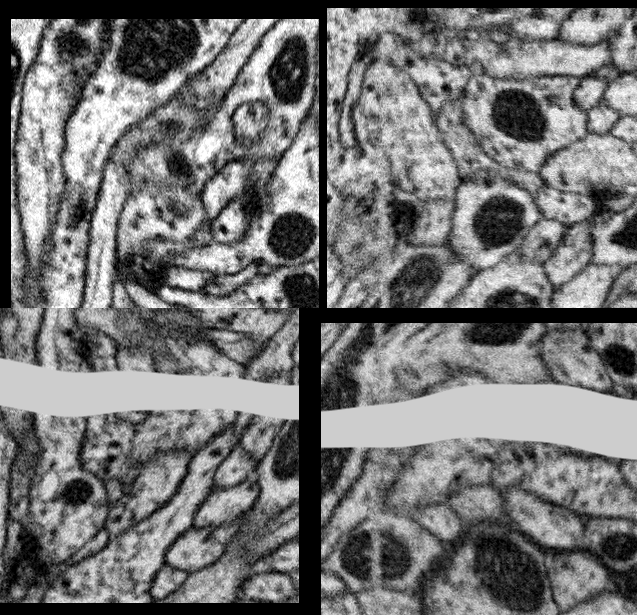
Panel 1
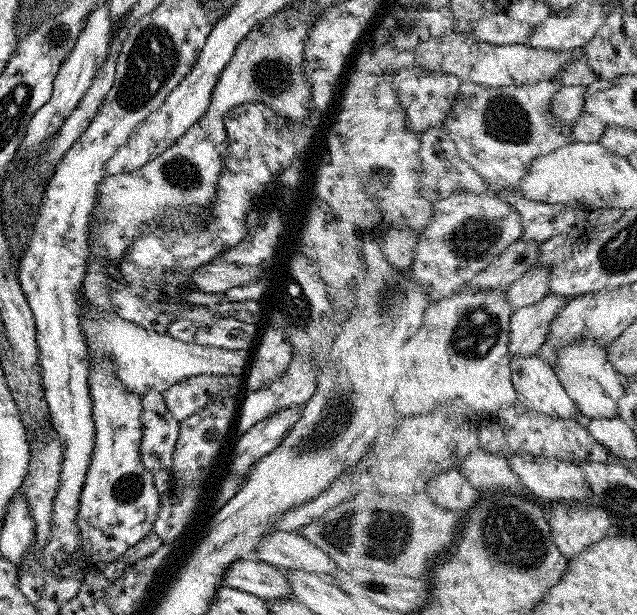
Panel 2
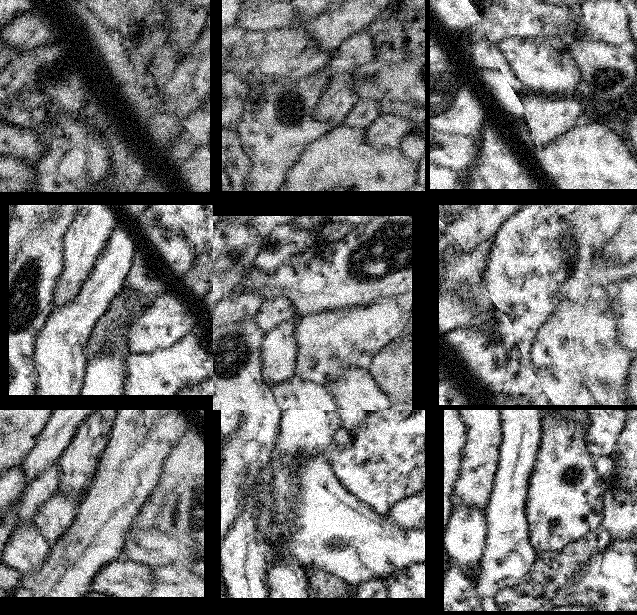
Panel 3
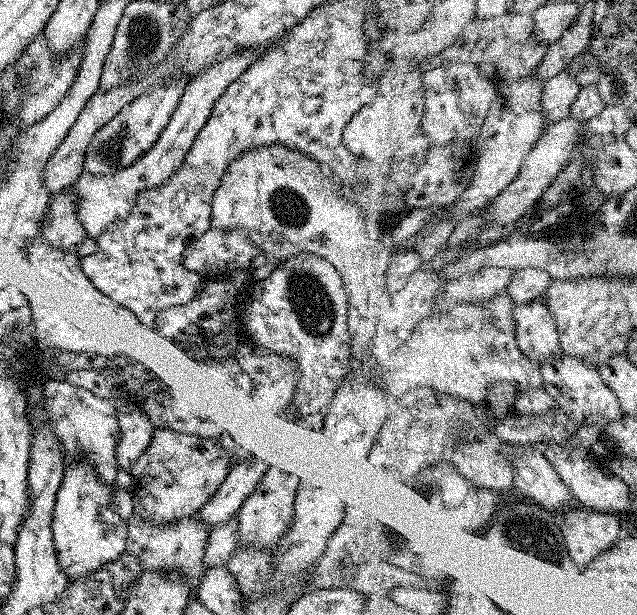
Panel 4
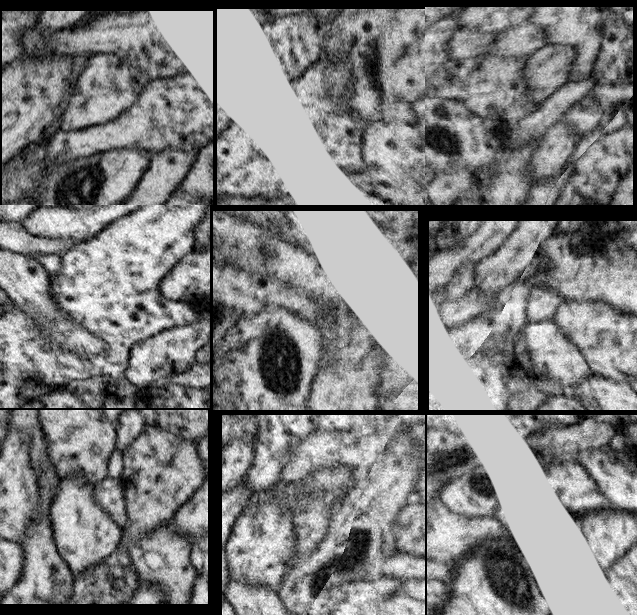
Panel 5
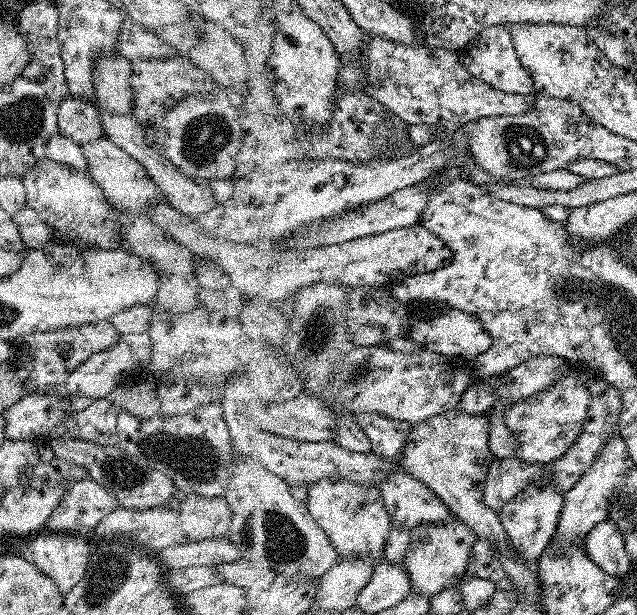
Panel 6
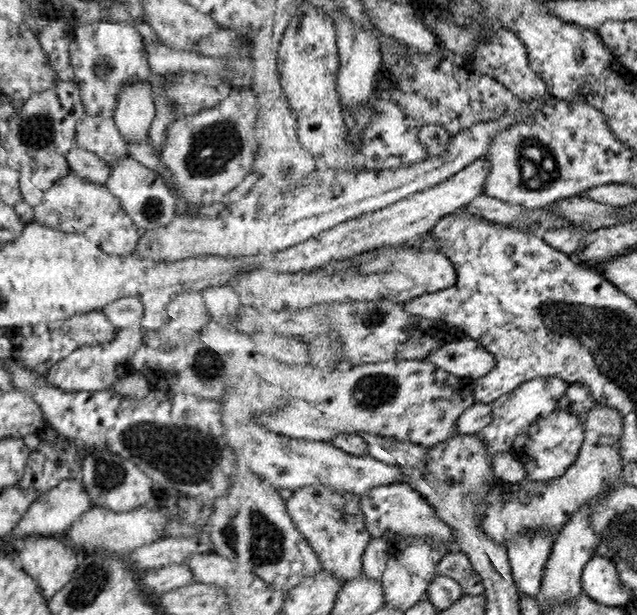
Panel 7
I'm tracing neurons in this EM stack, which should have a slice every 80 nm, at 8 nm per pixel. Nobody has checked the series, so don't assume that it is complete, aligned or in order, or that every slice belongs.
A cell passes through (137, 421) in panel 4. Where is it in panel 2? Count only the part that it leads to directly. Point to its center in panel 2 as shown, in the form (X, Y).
(160, 438)

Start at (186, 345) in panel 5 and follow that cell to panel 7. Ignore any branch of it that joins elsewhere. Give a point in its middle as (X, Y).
(465, 359)

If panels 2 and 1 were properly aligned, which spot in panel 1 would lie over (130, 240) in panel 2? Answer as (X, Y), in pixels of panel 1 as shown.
(133, 230)

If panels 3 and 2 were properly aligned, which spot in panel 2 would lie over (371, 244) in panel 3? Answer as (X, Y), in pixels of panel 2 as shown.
(630, 234)

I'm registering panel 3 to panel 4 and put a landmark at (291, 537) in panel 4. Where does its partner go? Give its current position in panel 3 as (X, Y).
(104, 504)

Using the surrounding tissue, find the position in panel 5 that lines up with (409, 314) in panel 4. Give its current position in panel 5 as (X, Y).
(375, 377)

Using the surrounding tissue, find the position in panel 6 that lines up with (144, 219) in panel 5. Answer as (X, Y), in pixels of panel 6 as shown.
(464, 189)

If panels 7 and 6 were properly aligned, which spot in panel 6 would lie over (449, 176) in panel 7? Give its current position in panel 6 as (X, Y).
(442, 166)

